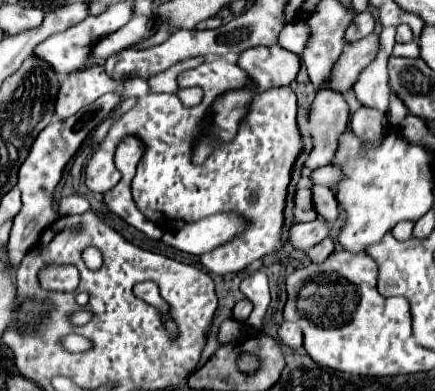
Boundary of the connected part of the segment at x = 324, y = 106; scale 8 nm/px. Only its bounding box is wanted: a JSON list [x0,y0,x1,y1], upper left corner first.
[303,91,349,169]

